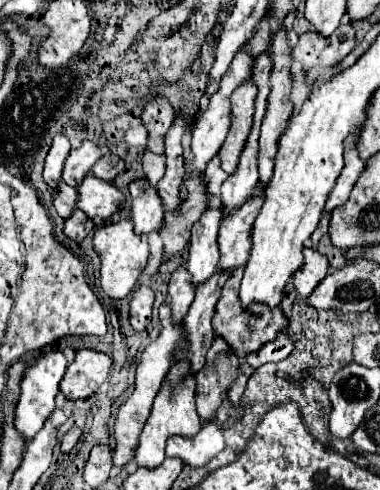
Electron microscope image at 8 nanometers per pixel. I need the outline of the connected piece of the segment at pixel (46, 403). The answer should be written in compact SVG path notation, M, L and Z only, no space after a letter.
M52 350L52 352L42 352L32 364L30 368L24 372L24 378L22 378L22 396L20 396L20 402L16 406L16 428L18 432L30 442L34 438L34 434L44 426L44 420L52 414L54 410L54 398L56 394L60 392L60 380L66 372L66 358L60 350Z

